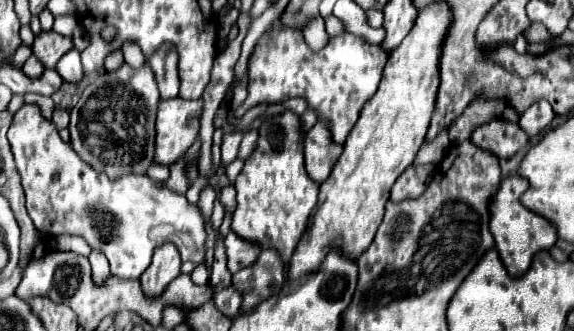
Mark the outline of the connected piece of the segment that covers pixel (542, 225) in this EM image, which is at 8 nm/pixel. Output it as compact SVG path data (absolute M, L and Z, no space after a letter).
M507 176L503 178L499 192L495 194L491 202L491 232L495 236L495 248L499 252L501 262L509 270L509 276L513 278L529 270L533 254L541 250L551 250L557 242L557 228L551 222L547 222L543 216L533 214L531 210L521 206L519 198L527 190L527 186L529 186L527 180L519 176Z

